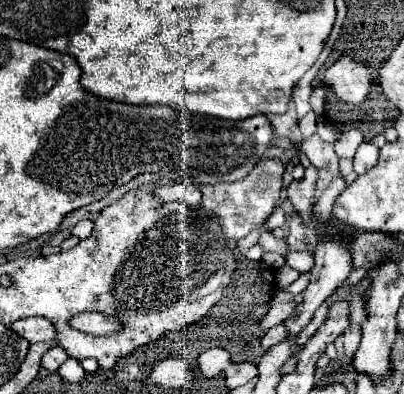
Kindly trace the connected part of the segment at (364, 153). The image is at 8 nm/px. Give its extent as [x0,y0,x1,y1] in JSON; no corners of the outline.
[354,142,380,174]

